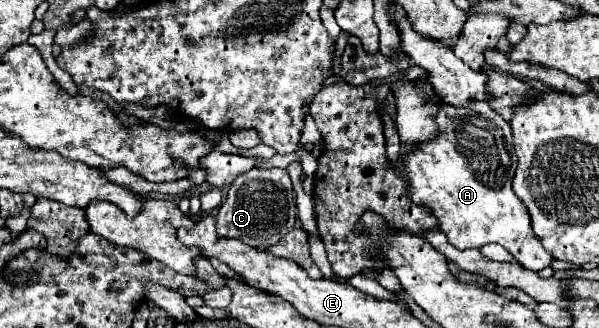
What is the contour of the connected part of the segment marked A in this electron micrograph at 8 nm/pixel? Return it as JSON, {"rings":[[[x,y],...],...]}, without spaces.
{"rings":[[[474,101],[464,107],[440,105],[436,117],[440,135],[408,155],[400,155],[402,145],[390,115],[384,111],[380,111],[380,115],[384,121],[388,159],[396,163],[396,169],[408,175],[414,203],[432,211],[440,223],[440,231],[446,233],[454,247],[478,249],[486,243],[498,243],[530,271],[540,271],[554,261],[534,235],[526,205],[512,191],[516,153],[510,125],[496,115],[488,103]]]}

